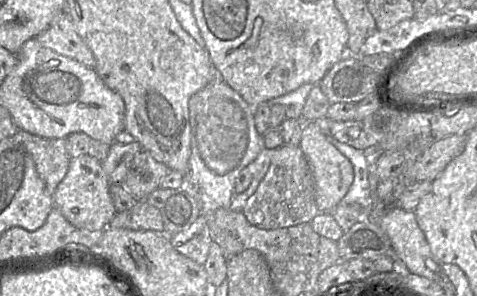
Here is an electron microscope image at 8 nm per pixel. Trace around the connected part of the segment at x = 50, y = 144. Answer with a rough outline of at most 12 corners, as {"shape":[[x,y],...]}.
{"shape":[[22,131],[22,141],[53,196],[71,160],[65,139]]}

